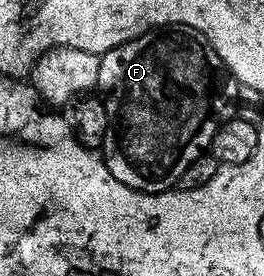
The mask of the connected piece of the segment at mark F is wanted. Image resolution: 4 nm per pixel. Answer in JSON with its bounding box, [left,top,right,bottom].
[97,26,236,192]

